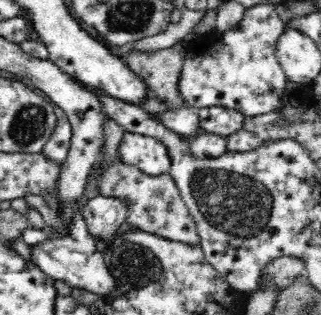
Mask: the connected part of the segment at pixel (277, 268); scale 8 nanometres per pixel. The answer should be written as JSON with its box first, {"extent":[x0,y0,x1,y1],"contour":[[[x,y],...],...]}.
{"extent":[256,256,305,293],"contour":[[[291,256],[273,259],[263,268],[256,290],[281,293],[283,289],[288,289],[299,275],[304,274],[304,271],[305,263],[301,259]]]}

